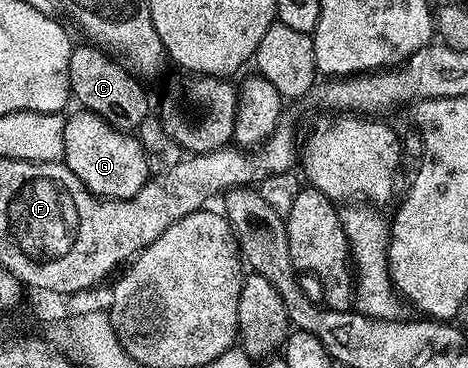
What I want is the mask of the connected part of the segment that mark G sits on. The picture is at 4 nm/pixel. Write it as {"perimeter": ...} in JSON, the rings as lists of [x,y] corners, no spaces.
{"perimeter":[[[77,111],[70,113],[64,127],[64,151],[62,161],[84,183],[84,187],[94,196],[108,201],[123,201],[140,187],[144,187],[152,173],[152,165],[148,160],[137,136],[124,133],[107,123],[103,117],[95,113]]]}

